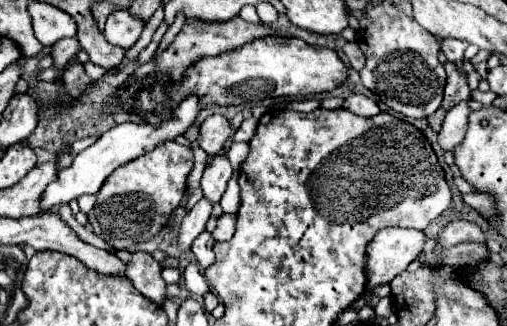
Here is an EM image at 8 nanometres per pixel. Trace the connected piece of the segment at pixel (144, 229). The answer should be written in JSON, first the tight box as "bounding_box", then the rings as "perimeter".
{"bounding_box":[88,142,192,250],"perimeter":[[[164,142],[130,164],[116,168],[96,194],[96,206],[88,212],[92,232],[102,236],[102,240],[106,240],[114,250],[124,250],[138,242],[150,240],[164,228],[164,220],[168,220],[178,208],[186,192],[186,178],[192,168],[192,150],[176,142]]]}

